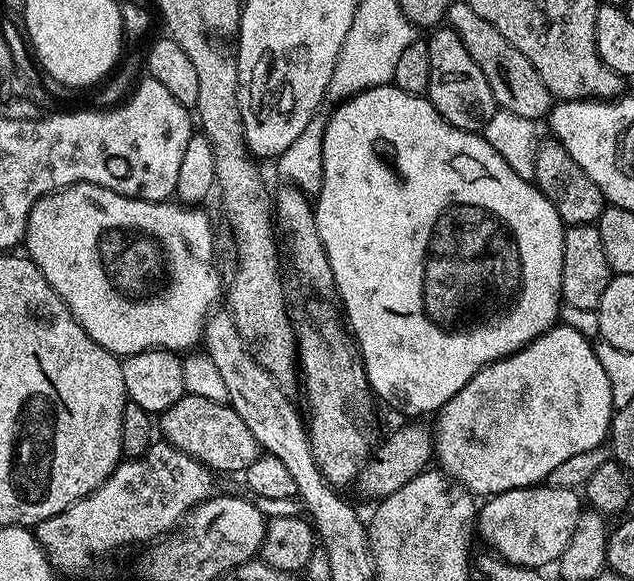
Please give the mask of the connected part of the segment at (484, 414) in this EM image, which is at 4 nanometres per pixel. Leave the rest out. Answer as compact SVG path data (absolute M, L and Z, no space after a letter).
M563 324L552 325L525 348L477 371L477 375L434 414L434 460L442 472L454 477L476 498L486 499L495 493L527 489L546 482L565 459L573 459L573 455L581 455L581 451L600 448L608 440L611 414L615 409L609 375L605 375L605 367L601 367L597 359L593 341L581 330Z

